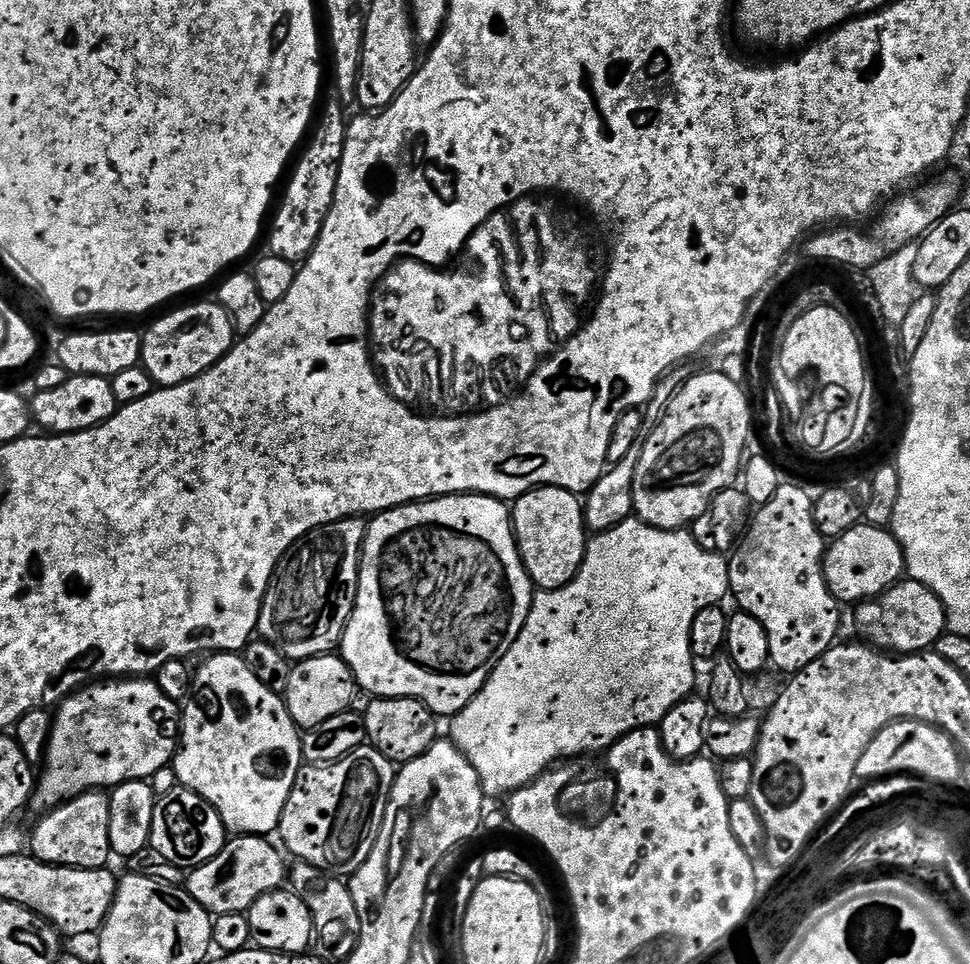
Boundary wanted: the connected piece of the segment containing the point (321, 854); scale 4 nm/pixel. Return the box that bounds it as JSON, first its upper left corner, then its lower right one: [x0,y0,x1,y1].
[278,746,384,878]

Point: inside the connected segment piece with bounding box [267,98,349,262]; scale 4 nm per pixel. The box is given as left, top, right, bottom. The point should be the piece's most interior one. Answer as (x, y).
(297, 226)

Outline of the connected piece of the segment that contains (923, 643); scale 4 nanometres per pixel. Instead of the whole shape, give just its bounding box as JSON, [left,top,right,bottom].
[863,578,948,654]

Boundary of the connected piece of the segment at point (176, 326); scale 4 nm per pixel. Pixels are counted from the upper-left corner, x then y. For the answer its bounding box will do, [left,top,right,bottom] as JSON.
[140,302,234,388]

